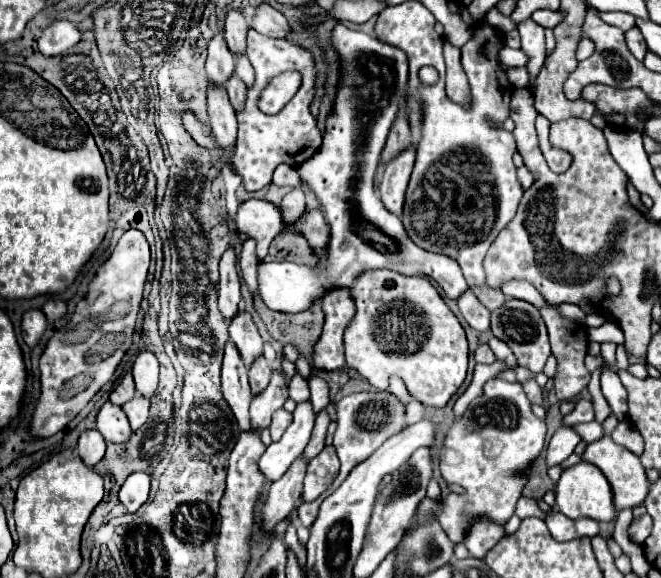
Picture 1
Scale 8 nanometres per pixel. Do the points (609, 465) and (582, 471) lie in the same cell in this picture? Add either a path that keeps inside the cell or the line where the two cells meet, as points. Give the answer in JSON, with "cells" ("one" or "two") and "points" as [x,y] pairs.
{"cells":"two","points":[[582,459],[585,462],[589,462],[589,464],[594,464],[603,472],[605,478],[609,481],[613,495],[613,504],[618,513]]}

